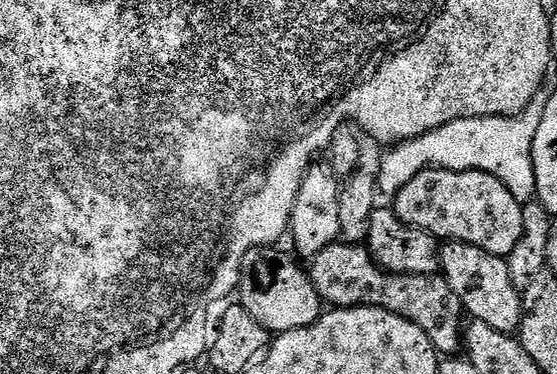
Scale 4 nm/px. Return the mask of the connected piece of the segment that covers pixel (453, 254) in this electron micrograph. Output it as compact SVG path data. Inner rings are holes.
M450 242L441 249L440 272L473 319L492 326L492 330L497 332L517 333L522 325L522 297L519 288L512 282L503 257L488 254L471 244Z

